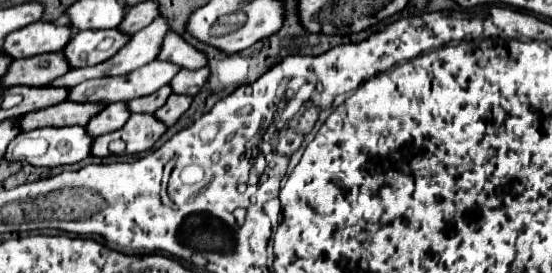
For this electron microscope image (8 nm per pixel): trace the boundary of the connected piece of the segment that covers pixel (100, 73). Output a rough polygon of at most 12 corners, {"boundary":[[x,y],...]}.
{"boundary":[[157,17],[109,61],[71,69],[53,87],[131,73],[157,59],[169,19]]}

